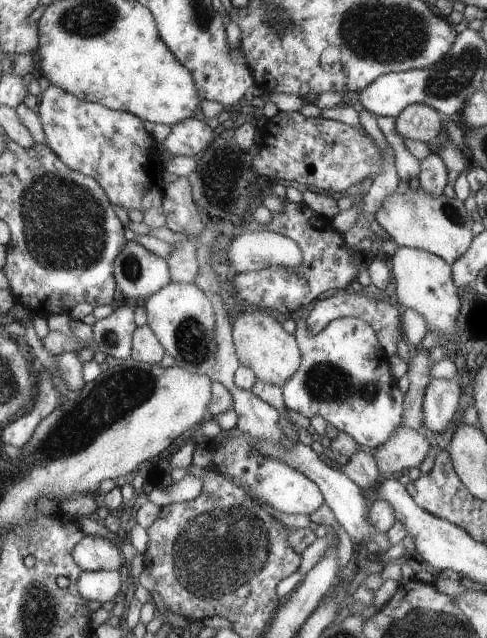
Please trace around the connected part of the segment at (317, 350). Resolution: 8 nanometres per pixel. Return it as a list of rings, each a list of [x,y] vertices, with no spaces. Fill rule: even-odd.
[[[342,317],[332,321],[320,334],[310,336],[306,321],[297,322],[294,334],[299,344],[301,363],[299,369],[282,387],[285,407],[299,412],[306,418],[322,416],[338,431],[349,434],[362,448],[373,449],[387,443],[402,426],[405,413],[403,392],[397,388],[397,380],[391,374],[385,350],[378,342],[377,332],[369,323],[356,317]]]

